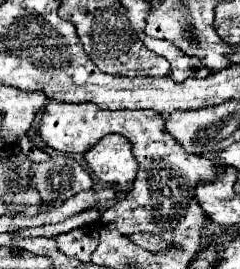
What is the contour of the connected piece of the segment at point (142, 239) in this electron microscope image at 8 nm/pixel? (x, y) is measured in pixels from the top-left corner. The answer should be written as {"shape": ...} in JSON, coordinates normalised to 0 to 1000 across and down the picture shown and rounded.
{"shape":[[[596,862],[596,870],[554,870],[546,892],[554,892],[571,914],[588,914],[588,922],[604,922],[604,929],[629,929],[629,937],[654,937],[654,929],[671,929],[671,922],[688,914],[688,900],[679,900],[663,877],[613,870],[613,862]]]}

